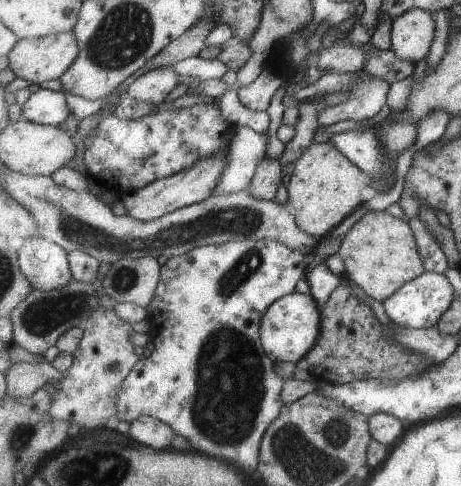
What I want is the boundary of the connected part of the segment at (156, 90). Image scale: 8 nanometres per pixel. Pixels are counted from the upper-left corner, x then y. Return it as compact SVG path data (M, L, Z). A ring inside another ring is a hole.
M159 67L140 76L129 86L126 95L138 101L151 102L160 107L166 106L167 96L181 83L180 76L173 67Z

